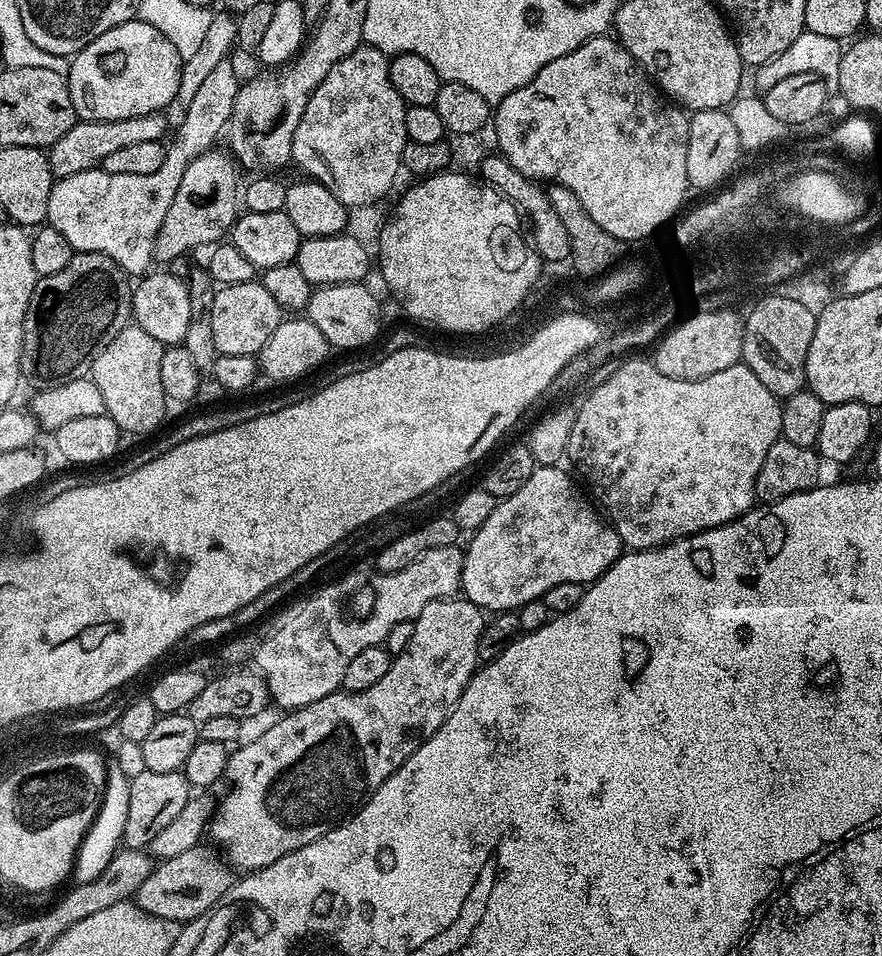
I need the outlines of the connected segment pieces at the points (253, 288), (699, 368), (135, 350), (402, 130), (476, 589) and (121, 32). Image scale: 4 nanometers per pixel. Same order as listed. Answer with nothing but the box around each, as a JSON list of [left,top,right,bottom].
[[210,280,282,356],[655,307,744,380],[90,323,166,436],[292,46,409,210],[460,466,622,614],[66,18,182,120]]

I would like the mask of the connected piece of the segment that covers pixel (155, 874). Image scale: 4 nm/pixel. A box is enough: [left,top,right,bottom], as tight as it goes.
[134,846,234,922]

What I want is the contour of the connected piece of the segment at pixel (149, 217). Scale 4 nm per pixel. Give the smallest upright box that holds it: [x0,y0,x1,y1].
[47,61,241,277]

